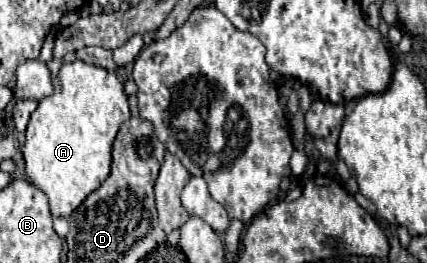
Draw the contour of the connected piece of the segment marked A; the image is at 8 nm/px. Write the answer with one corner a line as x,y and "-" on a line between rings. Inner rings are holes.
83,61
61,67
55,79
55,93
41,99
29,119
23,147
25,173
49,197
53,217
69,217
107,179
115,135
129,117
127,95
115,73

